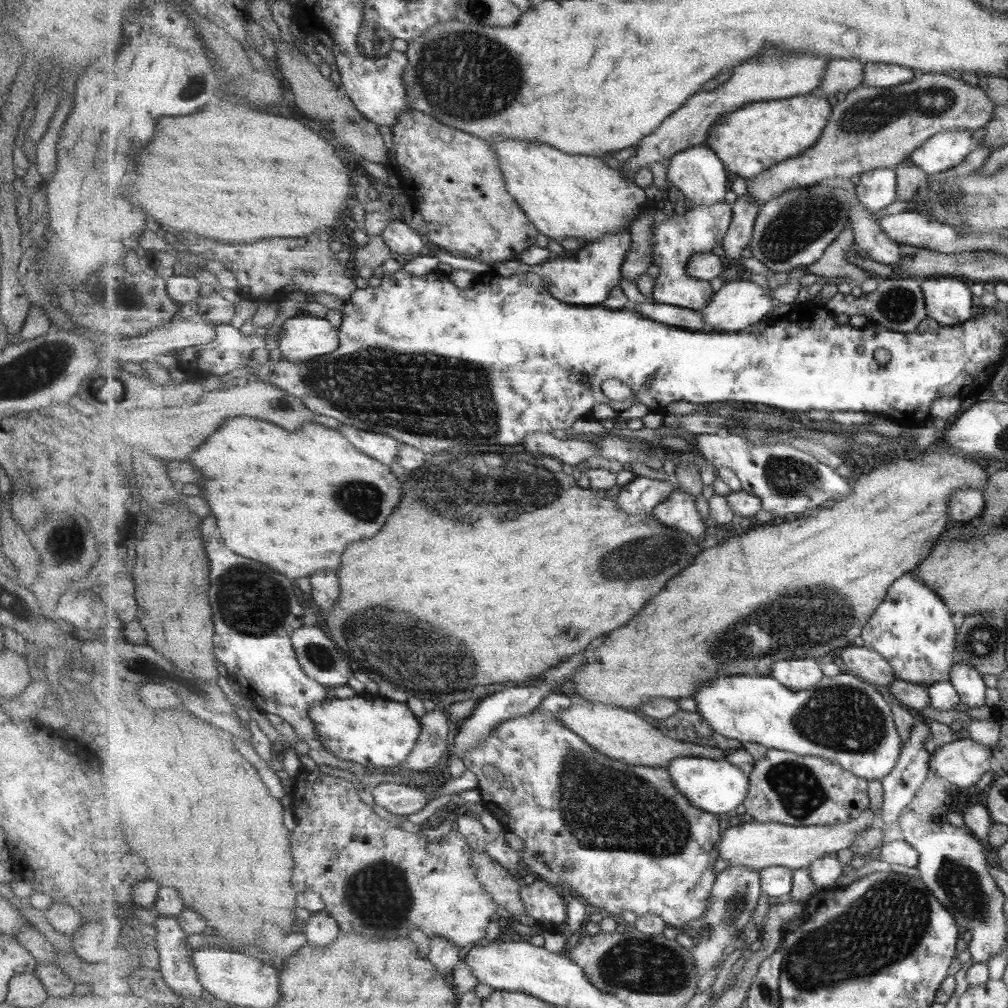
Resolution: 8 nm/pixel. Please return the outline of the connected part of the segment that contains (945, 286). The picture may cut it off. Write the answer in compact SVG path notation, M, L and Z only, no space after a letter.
M937 277L919 282L926 317L936 325L953 326L971 318L971 288L959 279Z

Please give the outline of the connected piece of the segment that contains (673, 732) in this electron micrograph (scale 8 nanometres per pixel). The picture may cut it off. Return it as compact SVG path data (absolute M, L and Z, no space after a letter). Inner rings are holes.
M679 709L669 718L652 719L650 723L659 728L665 736L683 743L707 744L707 746L717 746L723 750L731 748L731 744L735 747L738 745L735 740L726 738L726 736L712 730L710 724L698 714L698 711L688 712Z

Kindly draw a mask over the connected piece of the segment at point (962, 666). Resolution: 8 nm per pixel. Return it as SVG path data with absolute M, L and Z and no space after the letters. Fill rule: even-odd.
M955 660L949 669L948 682L958 694L961 704L967 709L984 705L985 684L982 676L969 664Z

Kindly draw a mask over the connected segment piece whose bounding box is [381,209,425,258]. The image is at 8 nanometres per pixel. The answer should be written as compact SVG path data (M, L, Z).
M389 209L389 215L391 215L391 212L394 213L392 215L394 221L385 229L381 236L393 252L403 254L403 256L411 254L413 258L418 257L421 254L421 250L425 248L425 240L421 238L417 231L397 219L394 209Z

